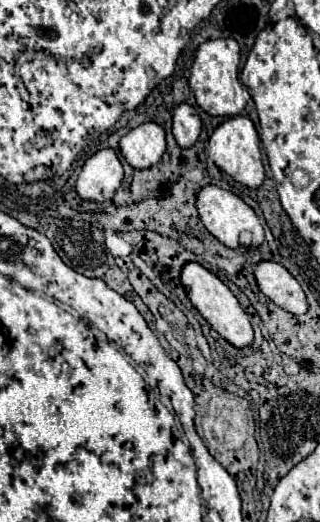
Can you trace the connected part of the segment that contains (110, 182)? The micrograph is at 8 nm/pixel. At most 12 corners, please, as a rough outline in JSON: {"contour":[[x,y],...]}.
{"contour":[[113,149],[89,157],[75,183],[83,201],[109,201],[123,181]]}

